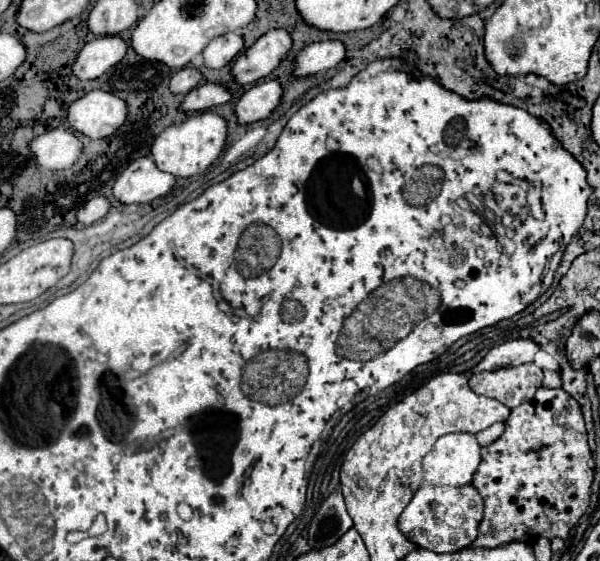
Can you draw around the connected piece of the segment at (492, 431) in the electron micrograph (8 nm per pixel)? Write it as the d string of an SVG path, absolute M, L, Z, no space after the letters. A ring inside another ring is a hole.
M489 426L489 428L485 428L485 430L481 430L481 432L477 434L477 442L479 442L481 446L487 446L487 444L495 442L501 434L503 434L503 428L501 428L501 426Z

